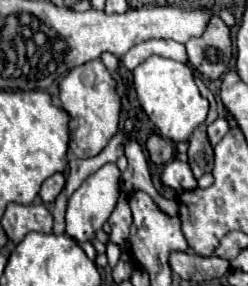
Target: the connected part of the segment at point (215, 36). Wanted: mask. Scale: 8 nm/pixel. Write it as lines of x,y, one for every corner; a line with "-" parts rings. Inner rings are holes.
212,17
208,29
202,37
190,39
186,43
190,65
210,81
220,79
230,65
232,59
232,39
230,29
224,25
220,17

